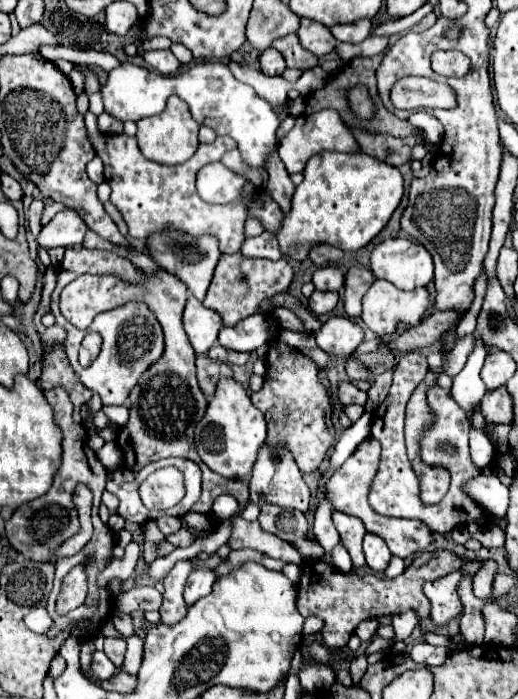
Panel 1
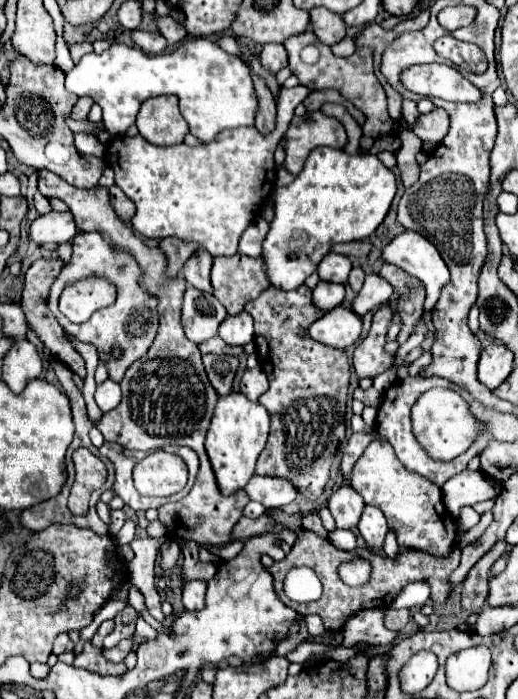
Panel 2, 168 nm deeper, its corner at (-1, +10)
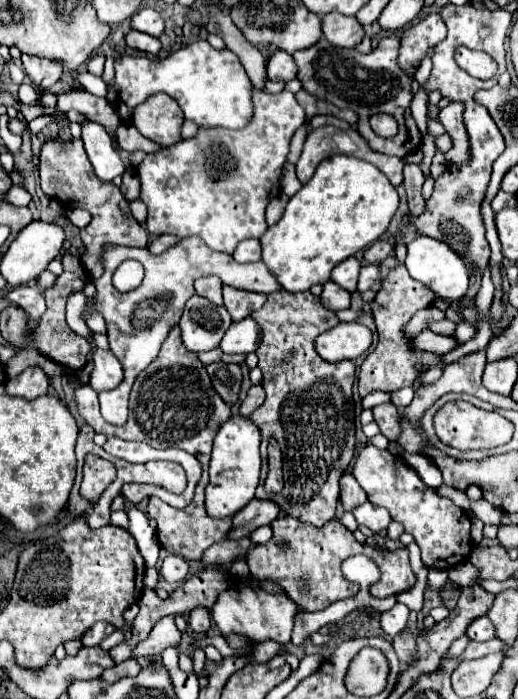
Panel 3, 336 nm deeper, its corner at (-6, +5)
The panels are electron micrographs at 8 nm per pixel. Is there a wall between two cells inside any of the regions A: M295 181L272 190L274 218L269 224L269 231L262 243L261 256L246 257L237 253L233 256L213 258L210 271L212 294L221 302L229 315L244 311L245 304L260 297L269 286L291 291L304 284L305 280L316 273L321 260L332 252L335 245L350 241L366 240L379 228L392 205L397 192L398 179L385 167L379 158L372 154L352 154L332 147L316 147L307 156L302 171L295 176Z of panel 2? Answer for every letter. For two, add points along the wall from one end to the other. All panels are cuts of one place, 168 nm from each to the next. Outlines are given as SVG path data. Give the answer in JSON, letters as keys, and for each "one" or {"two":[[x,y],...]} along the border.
{"A":{"two":[[261,256],[264,273],[270,285]]}}

